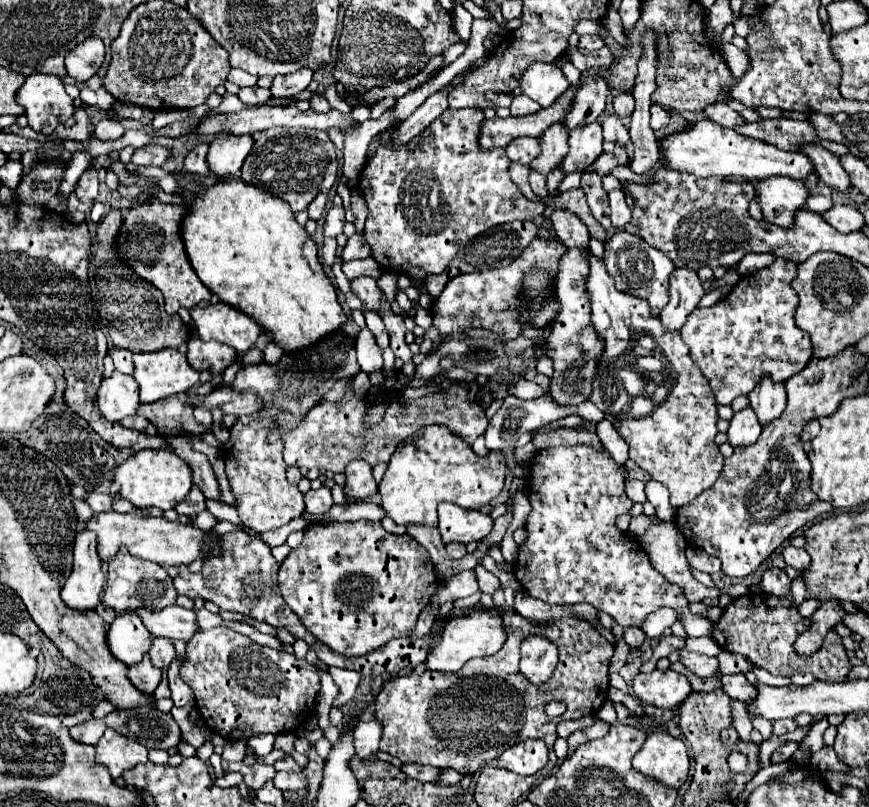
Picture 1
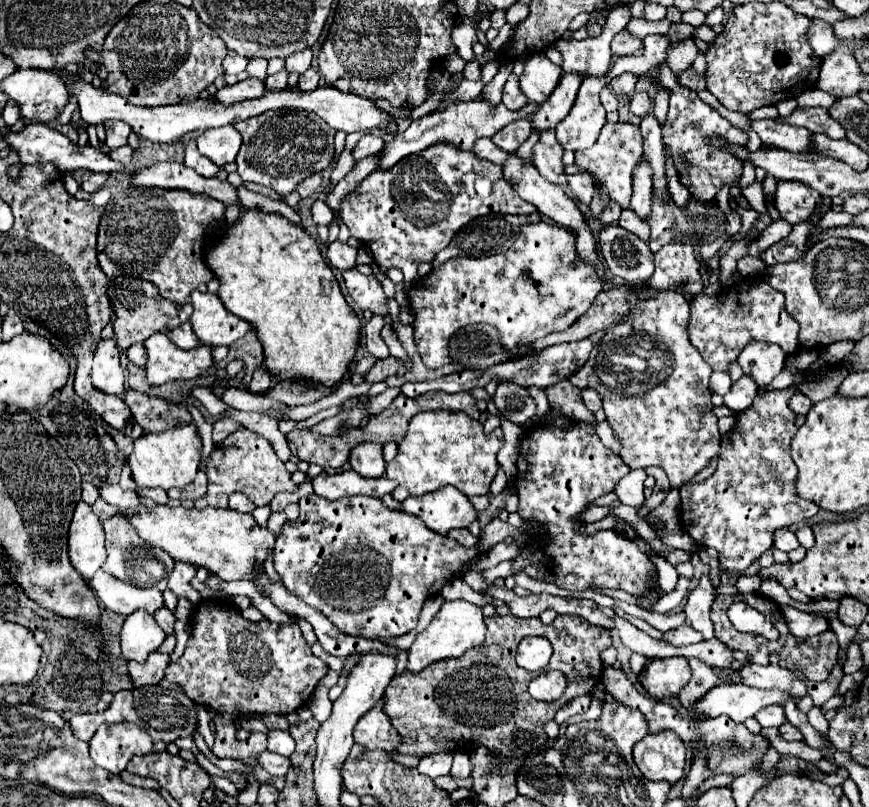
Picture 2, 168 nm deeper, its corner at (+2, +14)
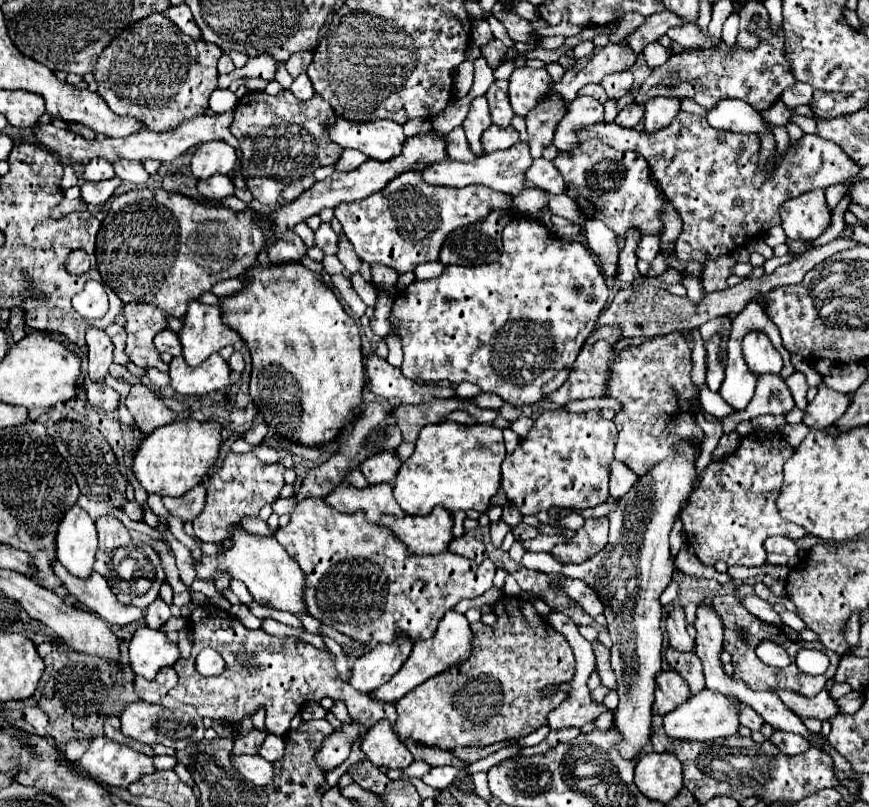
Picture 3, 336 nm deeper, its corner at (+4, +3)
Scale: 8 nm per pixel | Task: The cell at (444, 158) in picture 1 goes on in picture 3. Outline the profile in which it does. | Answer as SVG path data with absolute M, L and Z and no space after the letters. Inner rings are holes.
M391 181L387 187L383 187L383 191L373 193L363 201L341 203L341 207L335 209L335 217L339 219L355 253L369 265L389 265L397 273L413 271L419 263L437 259L445 235L449 235L453 227L477 223L493 209L511 207L511 195L493 191L485 185L469 185L463 189L431 187L427 193L417 191L417 187L415 191L409 189L411 185L395 189Z

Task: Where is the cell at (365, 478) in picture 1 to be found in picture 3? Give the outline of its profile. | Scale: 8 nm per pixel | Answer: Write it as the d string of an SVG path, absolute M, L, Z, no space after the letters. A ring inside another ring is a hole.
M383 451L369 457L359 469L373 485L373 483L393 483L399 467L401 467L401 461L397 457L397 451Z

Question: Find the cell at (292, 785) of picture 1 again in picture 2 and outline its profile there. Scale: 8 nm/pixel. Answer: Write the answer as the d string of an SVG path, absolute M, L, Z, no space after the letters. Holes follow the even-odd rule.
M263 752L263 756L259 756L259 764L271 774L271 776L285 776L287 770L291 768L291 760L273 752Z

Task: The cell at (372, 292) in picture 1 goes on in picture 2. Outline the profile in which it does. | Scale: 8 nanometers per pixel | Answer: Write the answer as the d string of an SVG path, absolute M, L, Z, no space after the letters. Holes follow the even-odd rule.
M335 240L329 244L327 260L333 268L337 268L339 272L345 272L345 270L357 266L357 248L351 248L349 244Z

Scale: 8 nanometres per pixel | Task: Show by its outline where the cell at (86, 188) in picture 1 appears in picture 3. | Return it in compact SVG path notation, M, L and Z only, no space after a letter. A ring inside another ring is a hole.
M113 177L109 181L101 181L101 183L83 183L81 197L87 205L105 205L107 199L113 195L113 191L119 185L121 185L119 177Z

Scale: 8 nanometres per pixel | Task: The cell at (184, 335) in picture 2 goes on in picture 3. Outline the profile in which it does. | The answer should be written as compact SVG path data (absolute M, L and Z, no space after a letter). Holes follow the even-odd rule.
M163 329L161 333L155 335L155 347L161 353L169 353L169 355L181 355L181 343L177 339L177 335L169 329Z

